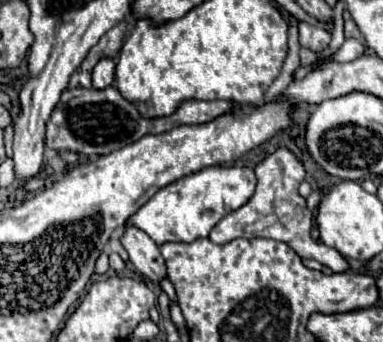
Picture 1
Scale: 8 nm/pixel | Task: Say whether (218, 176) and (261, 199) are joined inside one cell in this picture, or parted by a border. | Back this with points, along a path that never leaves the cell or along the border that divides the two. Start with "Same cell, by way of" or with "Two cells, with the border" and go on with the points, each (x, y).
Two cells, with the border (208, 237), (211, 229), (225, 215), (228, 215), (231, 211), (236, 211), (249, 201), (257, 186), (254, 169)

